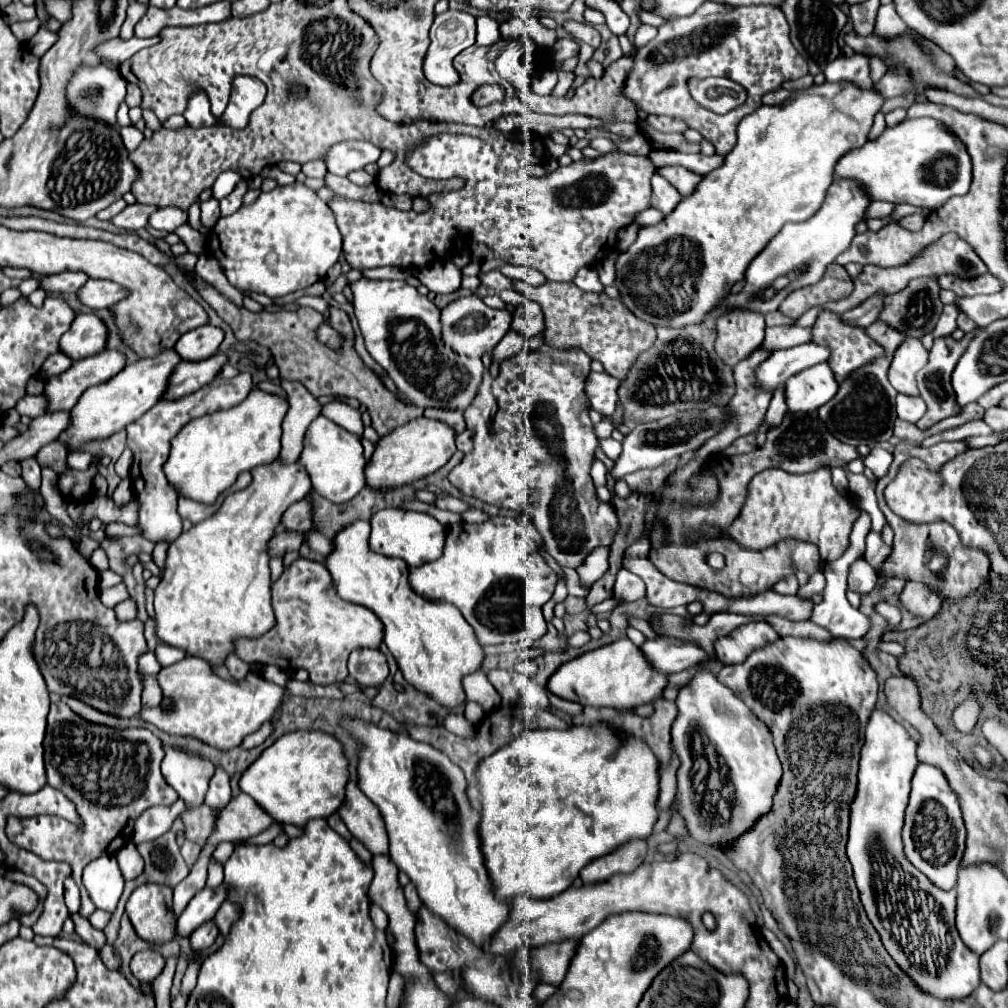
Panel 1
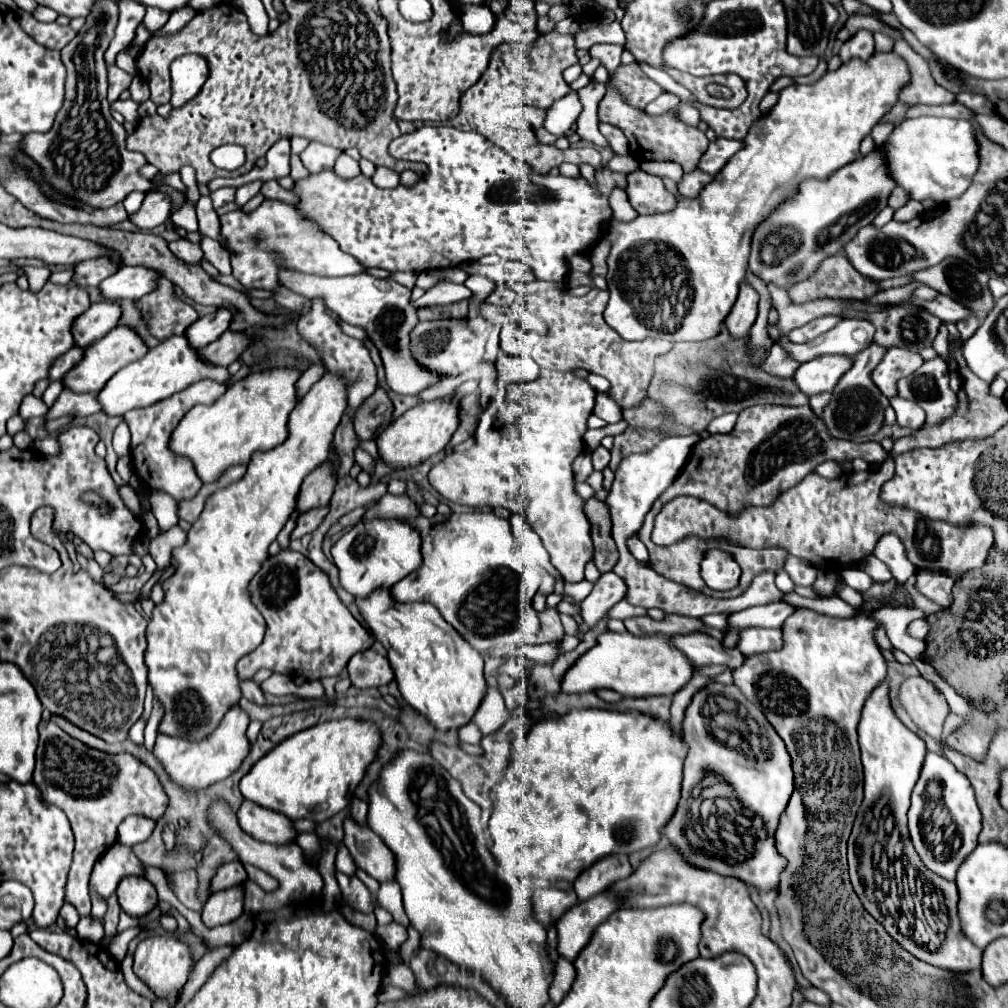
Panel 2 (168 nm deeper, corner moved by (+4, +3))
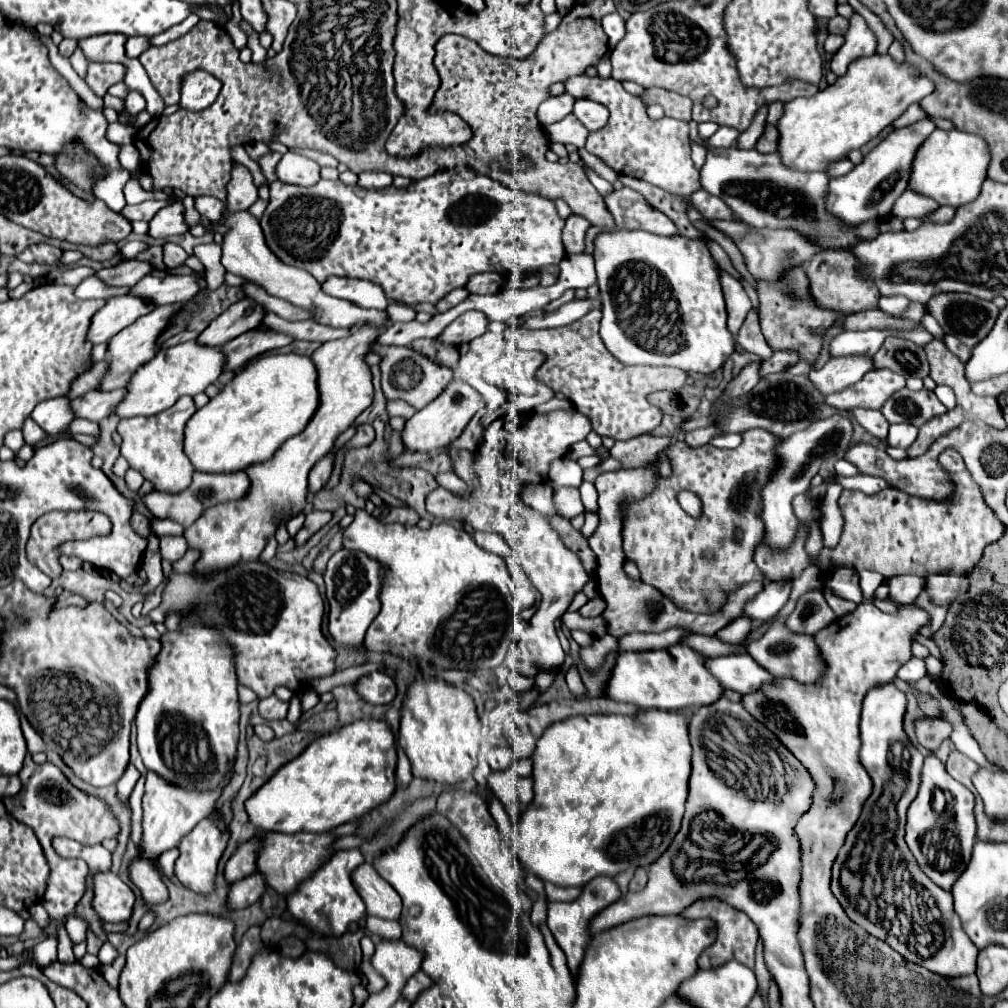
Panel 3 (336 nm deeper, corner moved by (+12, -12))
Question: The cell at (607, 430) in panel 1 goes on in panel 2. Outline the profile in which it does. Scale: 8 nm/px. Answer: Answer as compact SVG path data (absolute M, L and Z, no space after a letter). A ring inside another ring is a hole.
M599 446L593 450L593 464L595 464L595 470L603 470L611 460L611 452L605 448L605 446Z

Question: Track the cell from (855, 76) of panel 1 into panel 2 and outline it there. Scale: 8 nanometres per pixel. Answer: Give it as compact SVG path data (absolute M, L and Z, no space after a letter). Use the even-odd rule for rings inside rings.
M859 30L853 38L849 38L841 50L839 50L839 58L841 62L849 62L851 58L861 58L861 60L867 60L869 54L873 54L875 48L873 48L873 34L867 32L867 30Z

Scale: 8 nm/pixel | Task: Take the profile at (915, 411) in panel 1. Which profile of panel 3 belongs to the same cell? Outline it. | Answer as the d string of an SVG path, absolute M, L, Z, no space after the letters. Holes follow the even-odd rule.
M899 423L899 425L891 425L889 427L889 437L887 443L891 447L911 447L913 441L917 439L917 427L913 427L911 423Z

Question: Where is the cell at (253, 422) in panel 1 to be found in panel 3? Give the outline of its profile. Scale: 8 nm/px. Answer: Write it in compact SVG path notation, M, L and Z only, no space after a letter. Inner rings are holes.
M285 353L265 355L243 367L203 409L199 409L185 427L185 453L193 467L203 473L233 473L245 471L255 463L271 459L277 447L293 435L299 435L309 419L313 419L319 403L317 369L311 357Z

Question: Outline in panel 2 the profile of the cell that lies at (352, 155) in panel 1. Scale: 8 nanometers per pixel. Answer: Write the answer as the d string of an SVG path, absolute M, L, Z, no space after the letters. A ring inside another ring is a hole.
M311 142L303 152L301 152L301 160L303 164L311 170L311 172L323 172L323 170L333 170L335 160L343 154L341 148L333 148L327 144L319 144L319 142Z

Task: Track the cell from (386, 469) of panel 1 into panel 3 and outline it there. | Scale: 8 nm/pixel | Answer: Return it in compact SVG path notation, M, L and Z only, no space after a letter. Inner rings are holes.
M453 379L445 387L445 391L441 391L441 395L437 399L433 399L427 407L417 411L405 423L405 429L403 429L403 435L401 435L403 443L411 451L433 451L433 449L439 449L439 447L451 443L453 439L457 439L463 433L463 429L467 427L467 423L475 417L475 413L479 409L483 409L483 407L485 407L485 401L475 389L467 391L467 383L465 381Z

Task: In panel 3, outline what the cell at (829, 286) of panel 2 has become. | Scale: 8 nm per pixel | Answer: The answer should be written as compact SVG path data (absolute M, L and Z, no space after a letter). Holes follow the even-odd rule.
M821 251L805 265L805 271L811 281L811 293L821 307L835 309L839 313L857 313L877 307L881 295L877 287L873 287L871 279L861 279L861 275L857 275L857 261L849 251Z

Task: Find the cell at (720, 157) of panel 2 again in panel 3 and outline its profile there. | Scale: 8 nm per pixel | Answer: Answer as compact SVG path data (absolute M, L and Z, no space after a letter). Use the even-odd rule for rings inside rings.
M737 147L709 149L707 161L701 169L701 185L711 195L717 195L719 199L723 199L735 211L735 217L741 219L743 223L749 223L751 227L757 227L757 229L801 231L807 239L813 239L813 243L821 243L821 249L849 249L861 237L875 239L879 235L879 221L861 223L861 227L851 229L851 227L845 227L845 223L841 223L841 219L837 219L835 215L829 215L829 211L825 211L825 195L829 193L829 175L823 171L793 171L791 167L785 167L785 163L781 163L779 153L763 155L755 149L745 151Z

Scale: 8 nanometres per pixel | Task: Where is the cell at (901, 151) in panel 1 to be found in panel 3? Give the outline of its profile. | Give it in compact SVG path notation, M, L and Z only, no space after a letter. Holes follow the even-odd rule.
M935 129L915 155L909 185L927 197L933 197L939 205L961 207L977 199L977 195L981 193L981 185L987 177L989 163L991 163L991 153L981 135L957 129L949 131Z

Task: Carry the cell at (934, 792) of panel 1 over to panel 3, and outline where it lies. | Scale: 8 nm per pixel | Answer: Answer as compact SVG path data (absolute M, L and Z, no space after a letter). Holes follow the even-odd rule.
M935 755L925 757L919 793L907 811L905 841L923 873L947 891L951 891L953 883L971 859L971 849L975 845L973 793L949 775L945 765Z

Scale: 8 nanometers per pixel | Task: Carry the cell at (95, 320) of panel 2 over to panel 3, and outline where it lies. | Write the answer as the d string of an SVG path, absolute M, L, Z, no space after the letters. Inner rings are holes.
M133 295L109 299L105 307L95 313L89 327L89 339L95 345L105 343L113 339L113 335L117 335L121 329L135 323L137 317L143 317L153 309L155 307L149 307L149 303L141 303L141 299L133 299Z

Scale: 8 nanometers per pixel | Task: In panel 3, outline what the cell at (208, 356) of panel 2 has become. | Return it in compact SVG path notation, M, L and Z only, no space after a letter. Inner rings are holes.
M261 327L253 329L249 333L243 333L241 337L235 337L233 341L223 345L223 351L227 355L225 371L237 371L251 359L285 345L291 345L293 337L285 335L273 327Z

